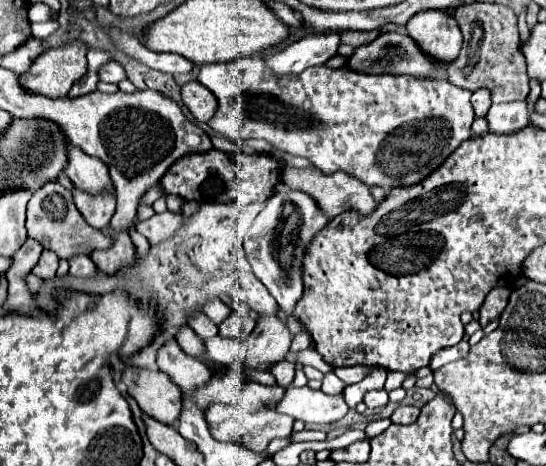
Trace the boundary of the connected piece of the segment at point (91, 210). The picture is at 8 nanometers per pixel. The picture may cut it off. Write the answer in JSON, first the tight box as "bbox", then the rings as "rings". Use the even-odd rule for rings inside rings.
{"bbox":[73,188,115,230],"rings":[[[75,188],[73,202],[77,210],[81,212],[81,216],[87,220],[87,224],[97,230],[103,230],[115,212],[115,194],[113,196],[85,196],[85,192],[77,192]]]}

